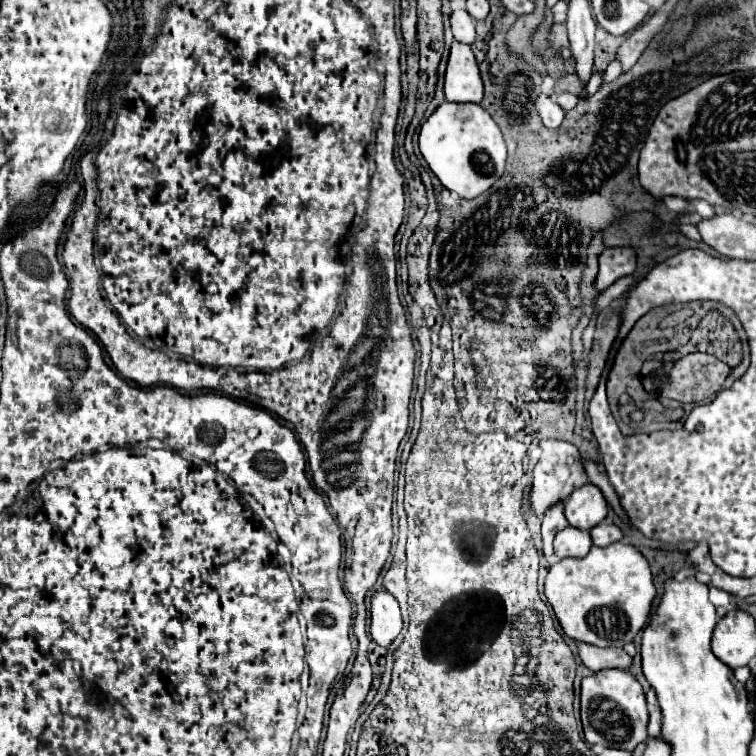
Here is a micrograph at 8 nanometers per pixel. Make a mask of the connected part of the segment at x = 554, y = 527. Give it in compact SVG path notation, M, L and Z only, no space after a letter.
M562 503L554 505L552 509L548 509L548 513L544 515L544 521L542 521L542 553L544 557L554 563L556 561L556 555L552 551L552 541L554 541L554 535L564 529L568 525L566 517L564 517L564 511L562 511Z

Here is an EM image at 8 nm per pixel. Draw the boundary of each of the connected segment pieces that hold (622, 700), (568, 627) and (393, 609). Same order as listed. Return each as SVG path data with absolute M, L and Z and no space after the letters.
M602 669L594 675L582 679L582 725L584 735L590 745L614 747L634 751L638 743L642 743L648 733L648 711L642 685L630 671L624 669Z
M612 543L608 547L592 545L590 553L582 559L560 559L554 563L546 575L544 595L548 597L564 633L582 643L598 645L598 647L622 647L638 635L638 631L646 625L652 609L652 601L656 597L656 587L652 583L648 561L634 545Z
M374 591L370 599L370 635L372 639L388 647L402 629L402 615L398 601L388 591Z

